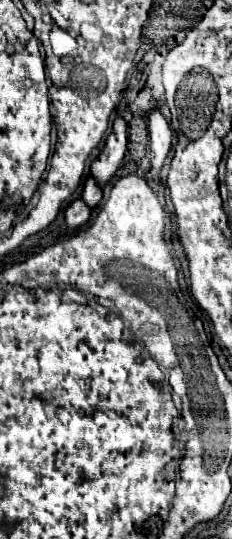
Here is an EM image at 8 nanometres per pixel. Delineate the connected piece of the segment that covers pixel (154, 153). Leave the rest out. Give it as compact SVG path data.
M158 110L148 114L148 134L150 134L150 164L152 168L162 170L164 160L172 146L172 130Z

